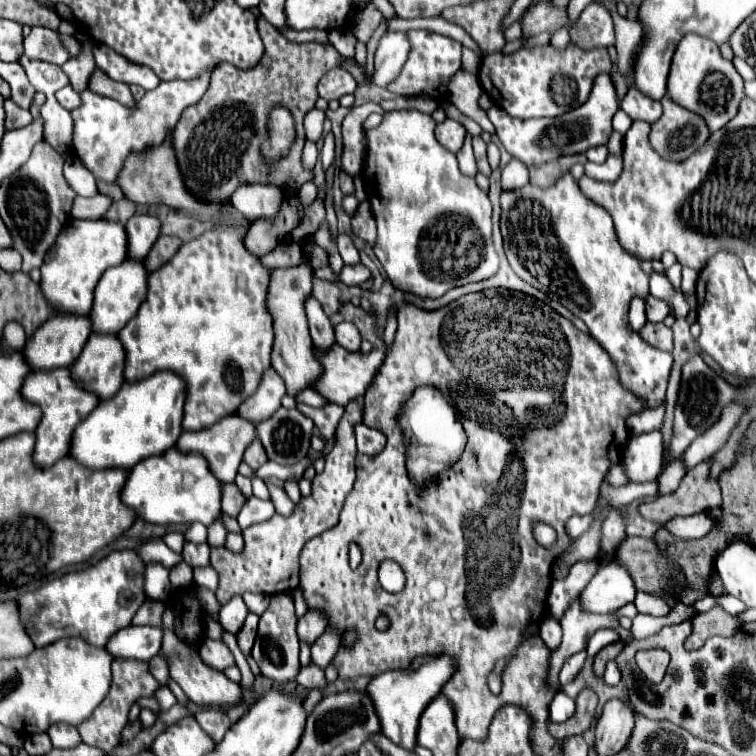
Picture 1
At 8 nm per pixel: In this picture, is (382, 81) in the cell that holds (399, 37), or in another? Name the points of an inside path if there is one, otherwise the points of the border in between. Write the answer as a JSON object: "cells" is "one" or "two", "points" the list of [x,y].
{"cells":"one","points":[[396,61]]}

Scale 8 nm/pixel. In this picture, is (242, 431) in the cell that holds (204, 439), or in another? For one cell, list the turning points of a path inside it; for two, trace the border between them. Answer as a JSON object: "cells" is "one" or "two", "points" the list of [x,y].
{"cells":"one","points":[[215,447],[237,438]]}

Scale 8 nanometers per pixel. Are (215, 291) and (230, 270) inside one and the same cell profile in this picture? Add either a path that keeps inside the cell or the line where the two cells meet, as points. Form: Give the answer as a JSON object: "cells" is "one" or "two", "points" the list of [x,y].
{"cells":"one","points":[[228,287]]}

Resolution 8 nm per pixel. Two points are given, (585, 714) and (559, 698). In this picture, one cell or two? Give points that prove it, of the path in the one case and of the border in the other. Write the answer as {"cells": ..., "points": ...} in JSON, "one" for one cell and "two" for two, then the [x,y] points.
{"cells":"two","points":[[550,721],[556,723],[566,722],[571,716],[573,716],[576,710],[576,702],[574,701],[574,699]]}

